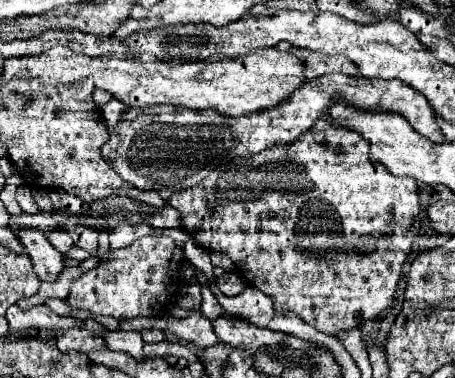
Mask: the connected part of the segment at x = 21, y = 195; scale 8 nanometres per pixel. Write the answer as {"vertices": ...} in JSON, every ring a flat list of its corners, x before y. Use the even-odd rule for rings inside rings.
{"vertices":[[19,186,16,191,16,200,23,212,36,214,39,211,39,207,34,202,31,192,32,188,29,188,29,186]]}

